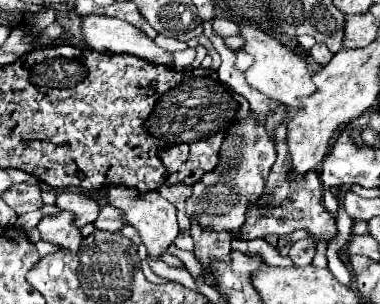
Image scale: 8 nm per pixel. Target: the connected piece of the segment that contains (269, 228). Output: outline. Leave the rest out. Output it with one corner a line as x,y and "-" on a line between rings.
281,124
275,130
275,140
277,140
277,162
273,164
271,172
266,180
264,192
273,192
273,198
269,200
273,204
273,209
269,212
261,212
261,210
251,210
247,214
247,219
237,232
242,240
251,240
254,238
262,238
271,234
283,236
289,234
297,228
307,228
311,234
315,234
315,240
319,238
333,238
337,228
335,228
335,218
325,210
321,198
323,198
323,184
319,178
319,172
307,172
305,176
299,176
295,180
287,180
289,174
289,160
287,160
287,146
285,146
285,136
287,136
287,128
285,124

